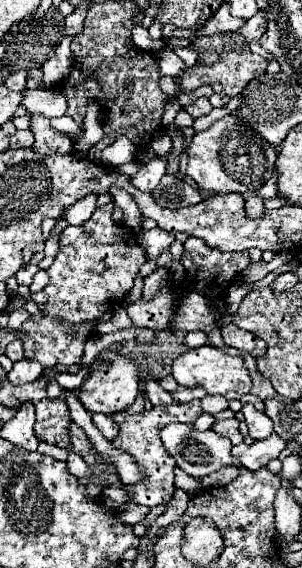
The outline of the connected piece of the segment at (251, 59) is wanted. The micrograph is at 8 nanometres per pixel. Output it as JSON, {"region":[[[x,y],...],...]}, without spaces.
{"region":[[[243,47],[241,51],[223,51],[223,59],[217,65],[195,65],[185,69],[185,73],[175,77],[175,81],[179,81],[181,93],[191,93],[201,85],[221,83],[223,93],[235,97],[251,79],[263,75],[265,69],[267,61]]]}

